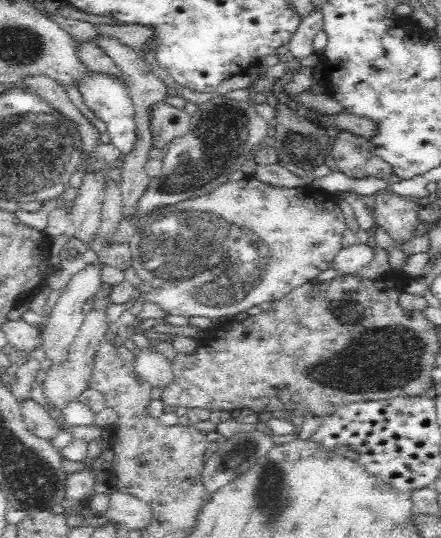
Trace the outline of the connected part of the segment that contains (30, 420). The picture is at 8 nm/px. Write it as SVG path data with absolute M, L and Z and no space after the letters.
M33 399L25 400L20 405L28 431L42 440L56 440L57 434L61 433L61 426L45 407Z

